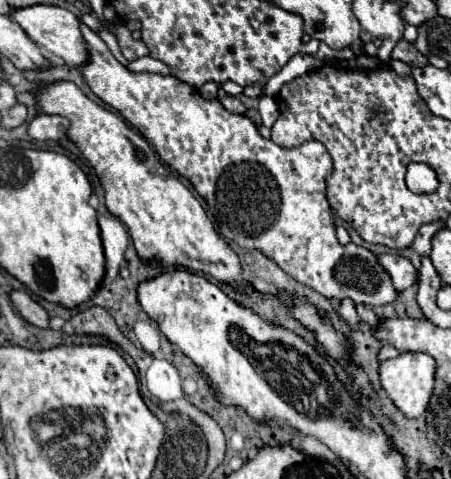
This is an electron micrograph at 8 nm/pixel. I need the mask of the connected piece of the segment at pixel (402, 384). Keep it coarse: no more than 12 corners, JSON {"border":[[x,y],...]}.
{"border":[[401,353],[379,365],[381,387],[409,419],[425,413],[435,361]]}

